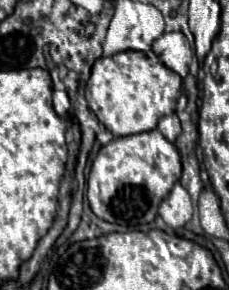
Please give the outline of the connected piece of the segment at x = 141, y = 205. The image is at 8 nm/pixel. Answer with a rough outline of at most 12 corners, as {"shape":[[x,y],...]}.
{"shape":[[158,129],[98,151],[86,191],[94,215],[150,225],[180,179]]}

